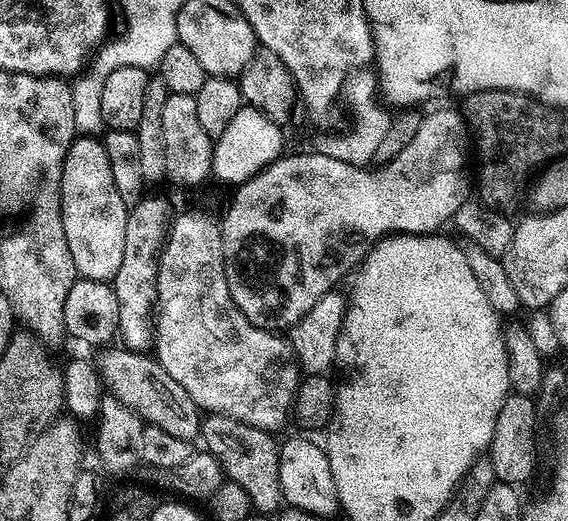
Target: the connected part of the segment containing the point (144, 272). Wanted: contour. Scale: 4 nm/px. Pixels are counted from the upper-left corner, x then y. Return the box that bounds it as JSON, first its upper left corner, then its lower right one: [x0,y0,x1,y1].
[113,194,173,350]

